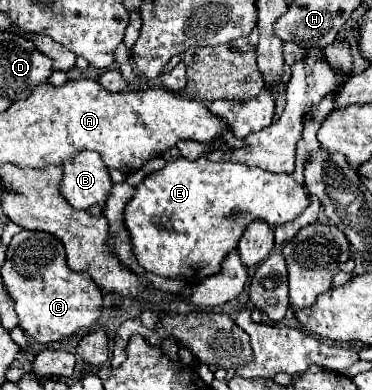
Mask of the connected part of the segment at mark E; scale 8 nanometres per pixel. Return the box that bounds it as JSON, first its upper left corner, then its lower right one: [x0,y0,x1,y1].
[124,157,308,285]

